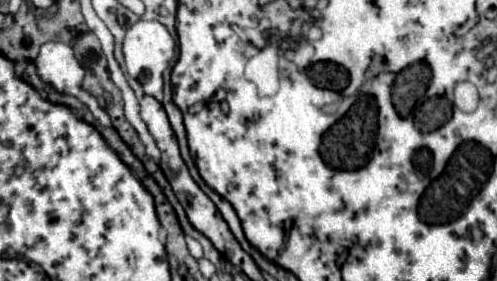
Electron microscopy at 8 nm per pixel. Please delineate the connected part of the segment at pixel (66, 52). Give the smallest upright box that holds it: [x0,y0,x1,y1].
[36,46,84,94]

